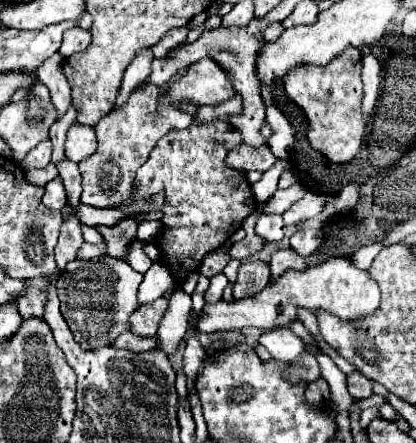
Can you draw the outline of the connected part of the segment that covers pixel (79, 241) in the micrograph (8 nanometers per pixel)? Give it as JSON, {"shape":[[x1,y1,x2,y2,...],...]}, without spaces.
{"shape":[[75,211,71,215,69,221,63,221,57,247,55,247,55,260,61,269,65,269,65,265,69,261,73,261,77,257,77,251,83,245,83,235,79,229,79,219,75,217]]}

